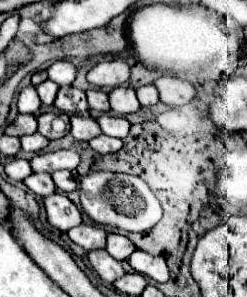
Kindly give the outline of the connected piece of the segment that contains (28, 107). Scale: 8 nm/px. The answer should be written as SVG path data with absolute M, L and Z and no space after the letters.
M33 85L25 87L21 93L19 93L19 101L17 101L17 107L19 107L19 113L37 113L39 111L39 95L35 91Z

